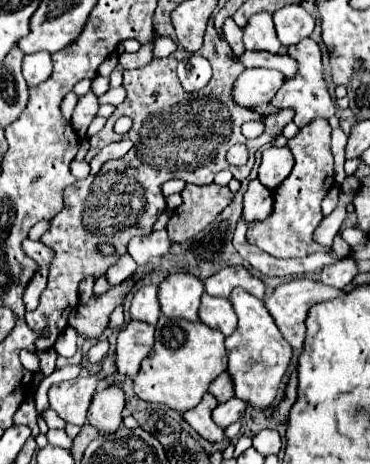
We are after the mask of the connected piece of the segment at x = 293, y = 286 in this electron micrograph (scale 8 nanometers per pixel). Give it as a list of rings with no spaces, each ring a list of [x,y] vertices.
[[[294,279],[294,281],[288,281],[288,283],[278,285],[272,291],[272,295],[264,299],[264,303],[266,303],[266,309],[270,311],[270,315],[274,317],[274,321],[278,325],[280,333],[284,335],[284,339],[292,345],[294,351],[300,351],[302,349],[302,343],[304,343],[304,335],[306,335],[304,321],[306,321],[308,309],[312,305],[316,305],[316,303],[322,303],[322,301],[328,301],[328,299],[336,299],[336,297],[340,297],[344,293],[346,293],[346,289],[344,291],[338,291],[338,289],[328,287],[328,285],[324,285],[320,281],[314,281],[314,279]]]

